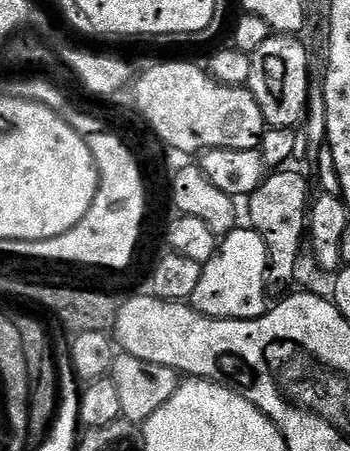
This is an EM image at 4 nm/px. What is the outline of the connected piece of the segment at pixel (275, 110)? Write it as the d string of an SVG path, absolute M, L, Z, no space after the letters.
M275 34L250 55L252 73L248 86L252 97L256 97L256 105L260 105L260 113L264 113L267 128L294 129L306 118L306 102L310 96L306 66L310 59L300 40L302 39L293 34Z

